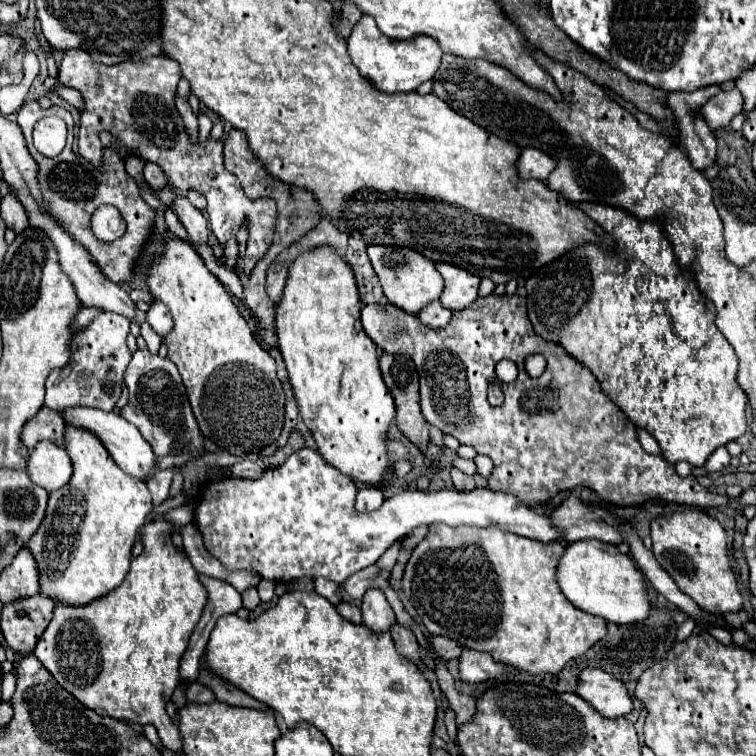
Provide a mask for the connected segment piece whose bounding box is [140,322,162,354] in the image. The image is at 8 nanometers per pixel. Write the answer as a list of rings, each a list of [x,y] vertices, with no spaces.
[[[142,322],[142,324],[140,324],[140,330],[142,330],[142,338],[146,340],[148,350],[150,350],[152,354],[156,354],[156,352],[158,352],[158,348],[160,348],[162,338],[152,330],[152,326],[150,326],[148,322]]]

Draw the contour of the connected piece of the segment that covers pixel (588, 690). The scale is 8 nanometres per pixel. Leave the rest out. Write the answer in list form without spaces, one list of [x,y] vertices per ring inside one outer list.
[[[586,668],[580,674],[576,694],[582,694],[586,702],[594,704],[594,708],[608,718],[626,716],[634,710],[626,684],[600,668]]]

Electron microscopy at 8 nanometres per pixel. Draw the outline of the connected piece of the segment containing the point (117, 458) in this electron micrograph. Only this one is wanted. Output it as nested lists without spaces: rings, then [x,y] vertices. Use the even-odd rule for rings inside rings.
[[[70,406],[62,410],[62,416],[66,420],[68,426],[78,426],[82,430],[92,432],[94,436],[102,438],[100,442],[106,446],[106,450],[110,452],[110,456],[114,458],[114,462],[126,470],[128,474],[136,476],[136,478],[148,478],[154,474],[154,462],[156,456],[150,448],[150,444],[142,438],[142,434],[138,432],[138,428],[134,424],[130,424],[128,420],[124,420],[118,412],[104,412],[100,408],[92,408],[92,406]]]

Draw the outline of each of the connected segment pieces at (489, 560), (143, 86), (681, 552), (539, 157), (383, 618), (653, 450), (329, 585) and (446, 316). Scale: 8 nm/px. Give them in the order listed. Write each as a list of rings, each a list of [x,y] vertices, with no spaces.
[[[430,524],[428,526],[428,534],[426,538],[414,548],[408,564],[406,564],[406,570],[404,570],[404,580],[402,580],[402,592],[404,596],[410,600],[410,604],[414,606],[414,610],[418,612],[418,618],[424,622],[426,630],[432,634],[432,636],[446,636],[446,638],[452,638],[472,650],[480,650],[480,652],[488,652],[492,654],[494,660],[498,662],[506,662],[510,666],[516,666],[520,672],[528,672],[528,674],[544,674],[544,672],[560,672],[570,660],[582,656],[586,650],[590,650],[598,640],[602,640],[606,636],[606,620],[600,618],[600,616],[590,616],[588,612],[572,606],[568,602],[568,598],[562,594],[560,586],[558,586],[558,580],[556,580],[556,568],[558,568],[558,562],[564,554],[564,546],[562,544],[542,544],[542,542],[536,542],[536,540],[530,540],[530,538],[524,538],[524,536],[518,536],[518,534],[512,534],[512,532],[504,532],[496,526],[486,526],[486,528],[474,528],[474,526],[446,526],[446,524]]]
[[[82,48],[66,50],[64,60],[58,70],[58,80],[64,86],[80,90],[86,110],[80,112],[80,132],[78,132],[78,146],[82,158],[100,166],[102,160],[102,144],[98,138],[100,130],[112,132],[122,146],[128,150],[130,156],[140,156],[146,162],[158,164],[164,174],[168,176],[168,186],[180,194],[188,190],[196,190],[208,200],[208,218],[210,228],[216,234],[220,246],[226,254],[226,266],[230,270],[238,268],[238,244],[236,232],[240,224],[248,218],[250,240],[246,246],[246,266],[244,272],[250,276],[254,264],[264,258],[268,252],[274,226],[276,226],[276,202],[272,198],[262,200],[248,200],[238,178],[224,168],[222,162],[222,142],[208,140],[208,150],[200,144],[192,144],[186,132],[186,126],[174,106],[174,94],[178,80],[182,78],[178,62],[168,56],[154,56],[144,58],[138,62],[120,62],[114,66],[98,64],[90,58],[90,54]]]
[[[690,510],[652,520],[652,552],[658,564],[674,578],[678,588],[688,594],[702,610],[710,614],[728,614],[742,610],[742,594],[728,560],[726,532],[720,522],[708,514]]]
[[[526,148],[520,154],[518,160],[518,172],[520,178],[536,178],[536,180],[546,180],[550,172],[554,170],[556,160],[550,158],[550,154],[538,150],[538,148]]]
[[[368,590],[362,598],[360,610],[362,610],[364,624],[372,632],[390,630],[390,622],[394,622],[394,610],[380,590]]]
[[[638,428],[638,436],[640,436],[640,444],[642,444],[642,448],[644,448],[646,452],[650,452],[650,454],[660,454],[658,442],[656,442],[648,432],[644,432],[642,428]]]
[[[316,578],[316,592],[324,598],[328,598],[334,606],[342,602],[342,594],[340,594],[340,584],[326,580],[326,578]]]
[[[440,300],[430,302],[428,306],[424,306],[424,308],[418,312],[418,318],[420,318],[426,326],[434,326],[434,328],[446,326],[446,322],[450,320],[450,316],[452,316],[452,310],[450,310],[450,308],[444,308]]]

